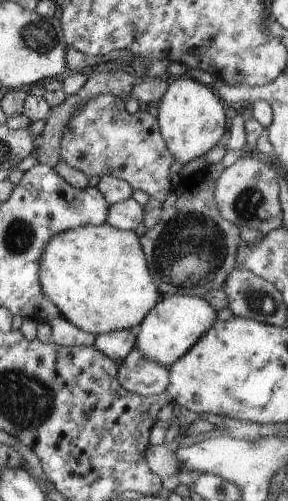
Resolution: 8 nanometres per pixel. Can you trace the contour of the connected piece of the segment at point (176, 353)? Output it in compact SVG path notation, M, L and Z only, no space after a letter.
M187 294L163 296L135 330L135 348L149 360L170 368L213 326L215 321L217 311L201 297Z

